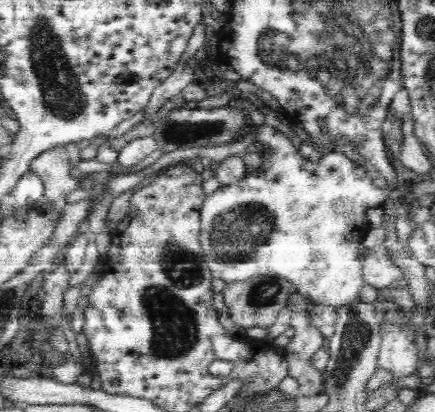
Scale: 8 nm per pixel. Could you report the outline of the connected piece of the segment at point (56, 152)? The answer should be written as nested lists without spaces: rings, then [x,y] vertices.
[[[56,146],[31,160],[29,170],[35,172],[44,185],[44,199],[50,203],[65,201],[65,196],[79,187],[71,177],[69,155],[64,146]]]

